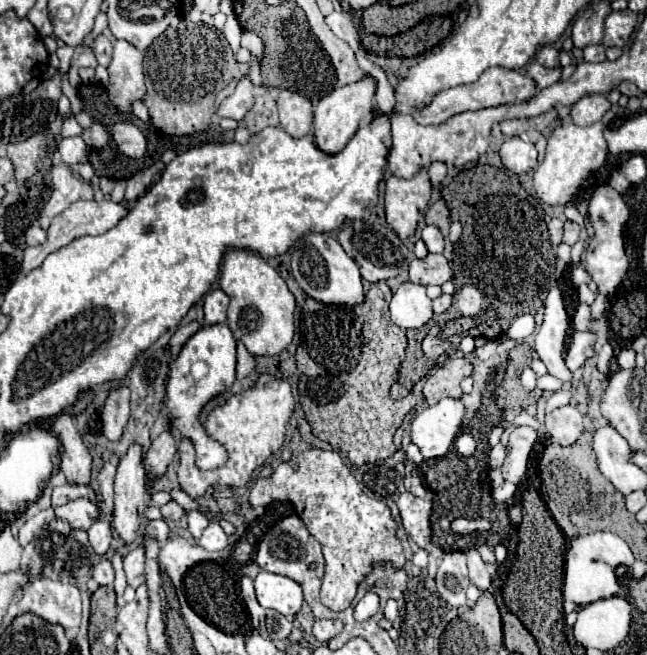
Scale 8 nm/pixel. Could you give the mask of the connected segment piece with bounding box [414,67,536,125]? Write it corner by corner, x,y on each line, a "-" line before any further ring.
492,67
492,69
484,71
480,75
480,79
474,81
474,83
458,85
458,87
450,87
446,91
440,91
434,97
434,101
422,113
414,115
414,119
420,125
440,125
446,119
450,119
452,115
458,115
458,113
464,113
464,111
484,109
484,107
498,107
498,105
504,105
504,103
520,103
520,101
528,101
534,95
536,95
536,85
528,75
524,75
520,71
504,69
504,67

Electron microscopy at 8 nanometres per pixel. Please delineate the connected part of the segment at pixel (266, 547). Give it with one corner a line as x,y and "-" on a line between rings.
290,515
286,519
282,519
278,525
274,525
264,539
258,545
256,557
254,561
270,573
278,573
284,577
294,579
296,583
302,585
304,589
304,599
306,603
312,607
314,619
338,619
342,613
334,613
328,607
324,607
320,603
320,585
322,585
322,577
324,577
324,555
322,555
322,545
308,533
306,525
302,523
302,519
298,515

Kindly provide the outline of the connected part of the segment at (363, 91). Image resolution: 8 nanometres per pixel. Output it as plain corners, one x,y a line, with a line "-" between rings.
364,75
360,81
338,87
330,95
318,101
314,111
314,137
322,151
338,153
344,149
344,145
350,141
350,137
356,133
356,129
364,121
364,117
372,115
374,93
376,93
376,79
372,75

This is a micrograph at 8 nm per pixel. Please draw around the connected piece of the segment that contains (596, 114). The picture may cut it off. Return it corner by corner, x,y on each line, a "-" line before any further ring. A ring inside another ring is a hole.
586,95
576,105
572,105
570,117
576,125
590,125
602,119
602,115
610,109
610,101
606,95

